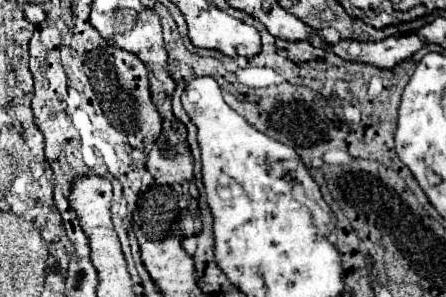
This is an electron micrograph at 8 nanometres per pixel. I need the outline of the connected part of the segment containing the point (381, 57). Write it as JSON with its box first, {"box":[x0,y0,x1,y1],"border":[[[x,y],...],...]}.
{"box":[322,35,422,69],"border":[[[404,35],[404,37],[390,37],[378,43],[362,43],[362,41],[340,41],[336,45],[322,45],[336,53],[338,57],[346,61],[360,61],[370,63],[380,69],[392,69],[400,61],[412,57],[420,47],[422,39],[416,35]]]}

